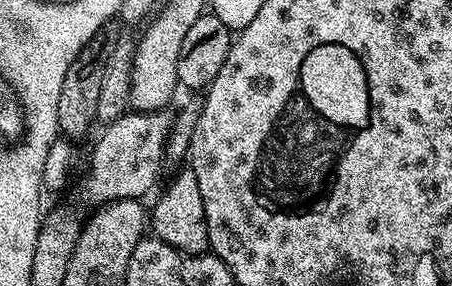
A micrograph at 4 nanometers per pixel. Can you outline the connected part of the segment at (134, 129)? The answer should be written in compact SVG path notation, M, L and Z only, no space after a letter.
M126 112L117 118L113 122L108 123L104 127L105 131L97 138L97 143L93 146L93 151L89 154L89 171L85 174L85 179L81 182L81 194L86 198L87 201L93 205L93 208L100 207L102 204L107 202L118 202L120 198L135 198L142 199L143 194L147 193L152 188L155 178L157 176L157 168L163 163L165 143L169 137L169 127L171 125L171 118L168 113L165 112Z

